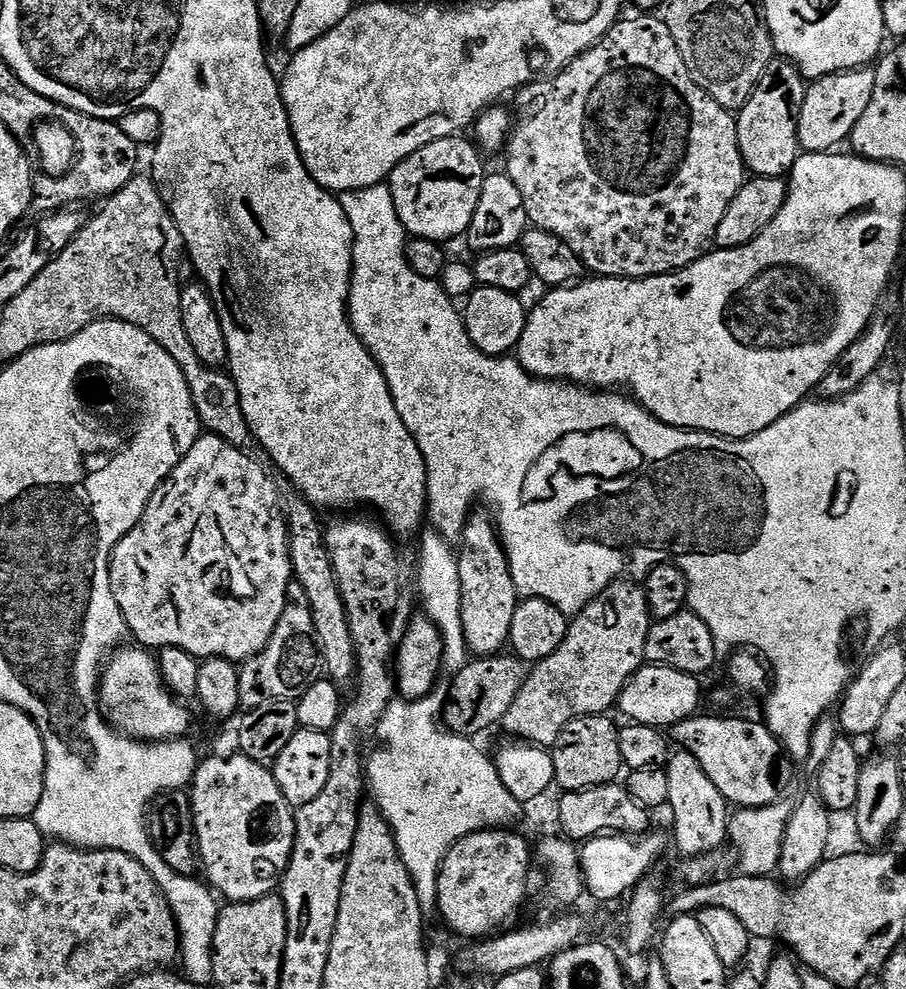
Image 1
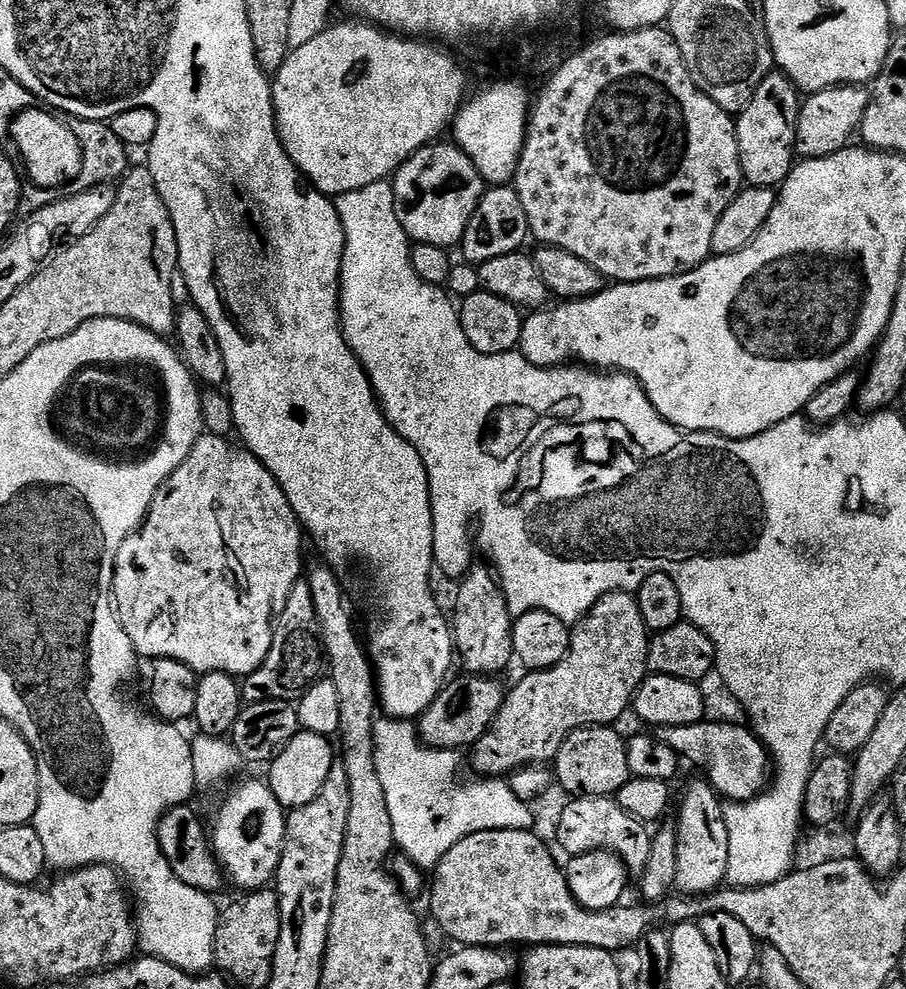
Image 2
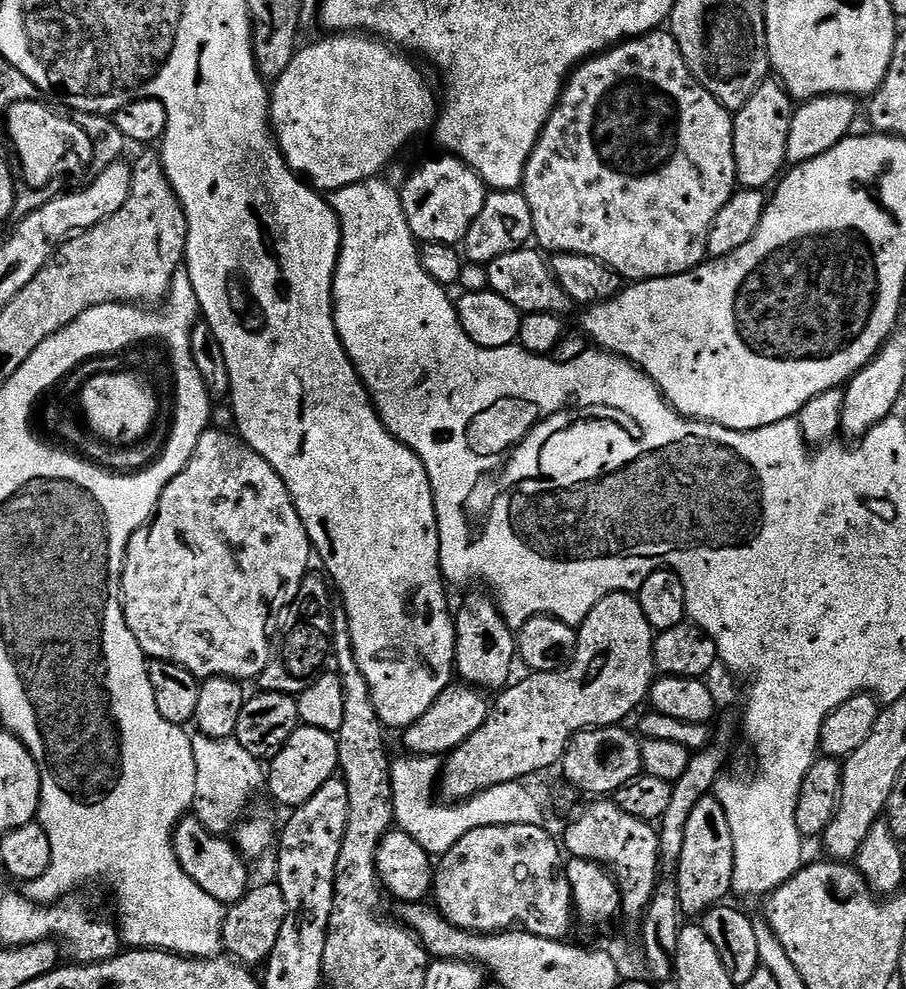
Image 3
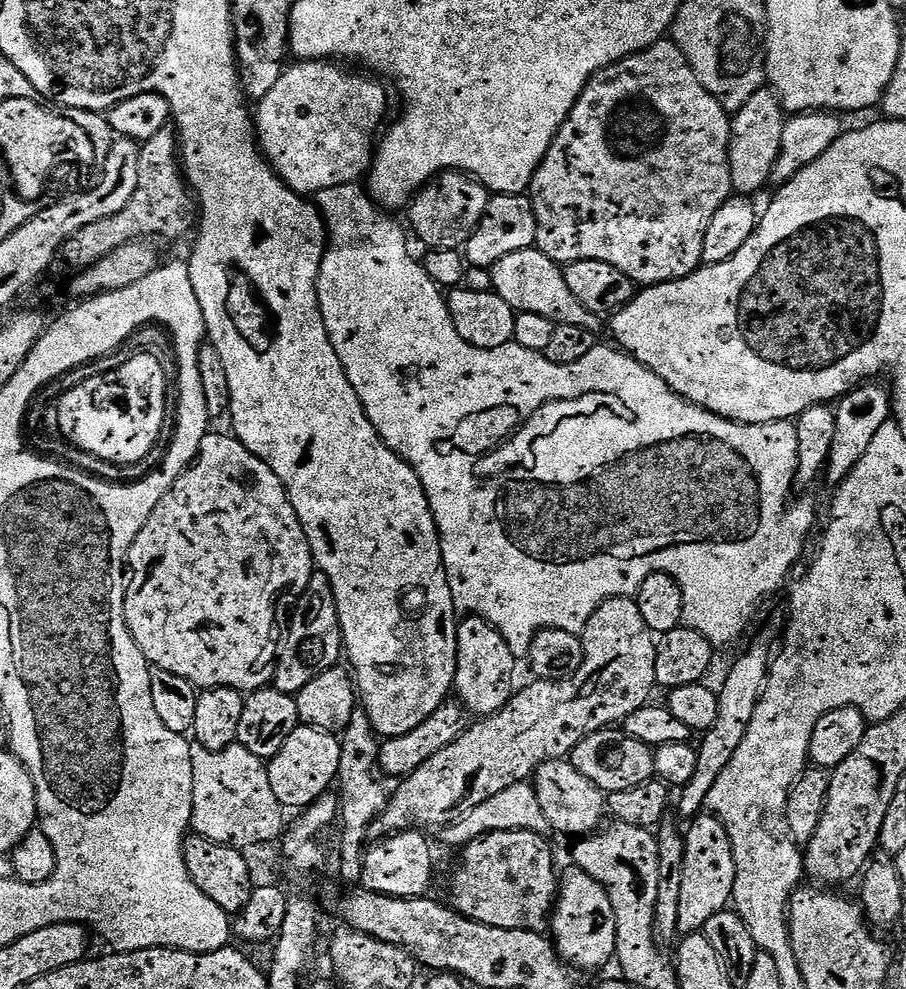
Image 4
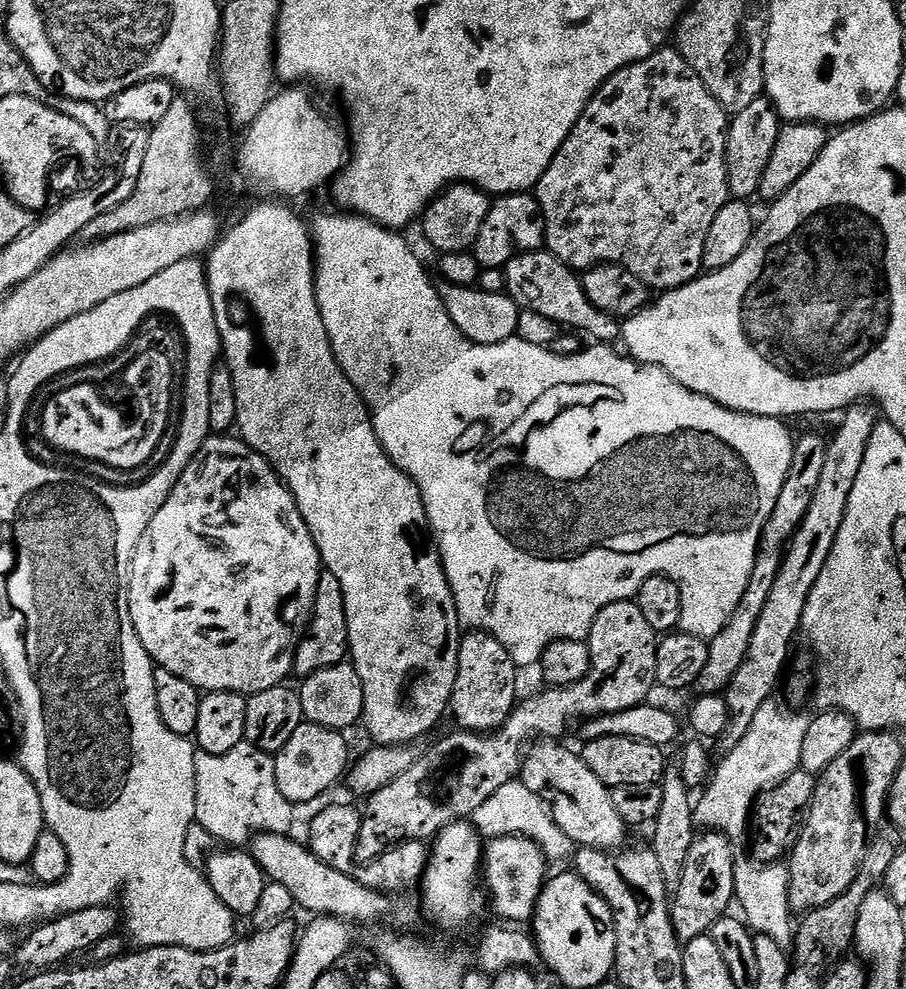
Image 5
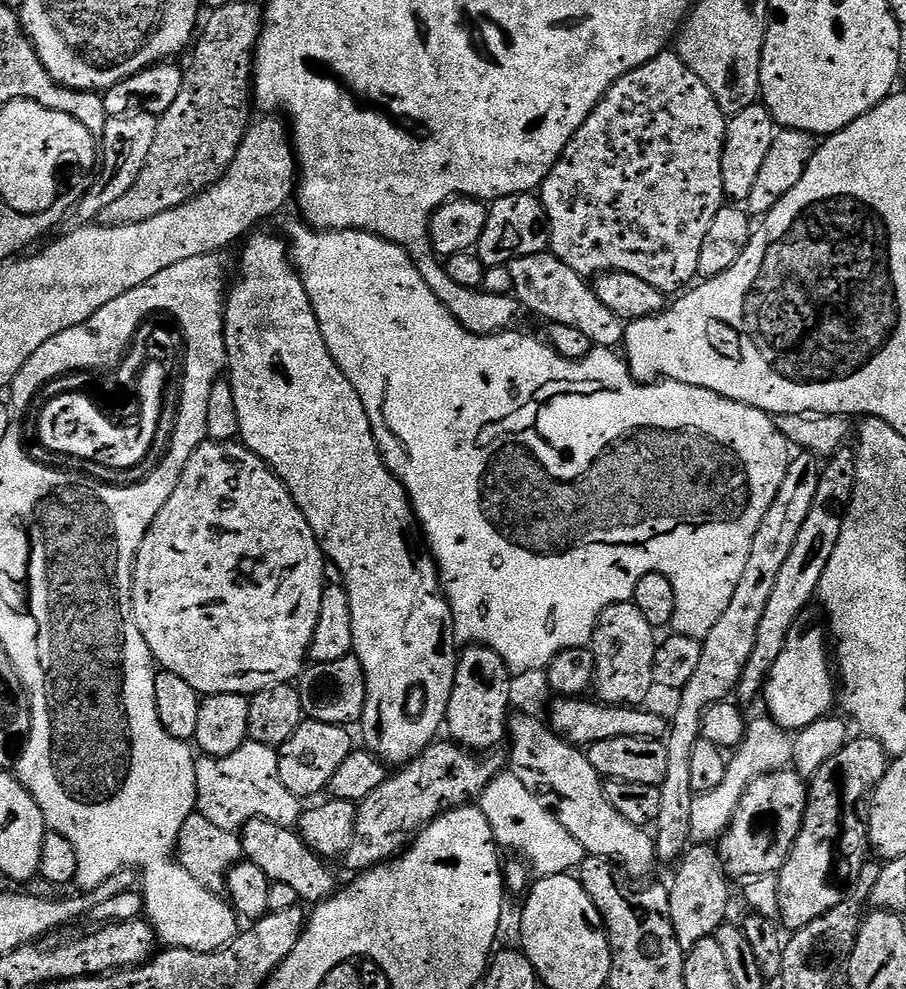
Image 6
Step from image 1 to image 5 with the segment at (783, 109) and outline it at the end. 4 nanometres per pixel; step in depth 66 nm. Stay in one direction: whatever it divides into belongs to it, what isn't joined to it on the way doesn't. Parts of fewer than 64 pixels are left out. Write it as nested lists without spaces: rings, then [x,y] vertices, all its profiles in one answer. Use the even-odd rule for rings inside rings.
[[[761,98],[750,102],[746,110],[735,113],[731,117],[728,125],[728,145],[726,146],[726,166],[728,167],[728,190],[735,199],[745,202],[751,201],[751,196],[755,197],[762,186],[762,176],[766,174],[766,166],[770,163],[770,156],[774,154],[774,146],[778,143],[778,134],[782,127],[782,121],[772,101]]]

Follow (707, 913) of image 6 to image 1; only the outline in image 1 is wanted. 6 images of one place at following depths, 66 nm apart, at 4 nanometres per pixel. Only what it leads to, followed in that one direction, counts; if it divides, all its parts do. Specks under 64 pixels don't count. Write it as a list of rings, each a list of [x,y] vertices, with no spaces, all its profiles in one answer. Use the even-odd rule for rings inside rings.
[[[683,750],[669,755],[666,771],[670,778],[670,798],[667,811],[672,811],[672,836],[681,857],[710,856],[719,853],[720,847],[729,839],[728,821],[730,805],[718,786],[706,778],[706,770],[698,766],[698,758]]]

